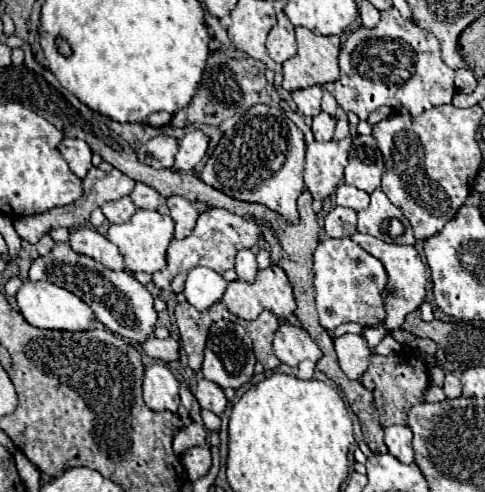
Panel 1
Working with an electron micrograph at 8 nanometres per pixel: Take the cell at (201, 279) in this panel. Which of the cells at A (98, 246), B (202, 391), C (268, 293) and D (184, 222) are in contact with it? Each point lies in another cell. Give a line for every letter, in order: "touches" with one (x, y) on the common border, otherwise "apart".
A: apart
B: apart
C: touches (224, 291)
D: apart

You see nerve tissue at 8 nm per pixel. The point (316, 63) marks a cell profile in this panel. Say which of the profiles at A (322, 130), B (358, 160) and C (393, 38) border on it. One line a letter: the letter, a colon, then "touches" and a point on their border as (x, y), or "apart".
A: apart
B: apart
C: touches (338, 68)

